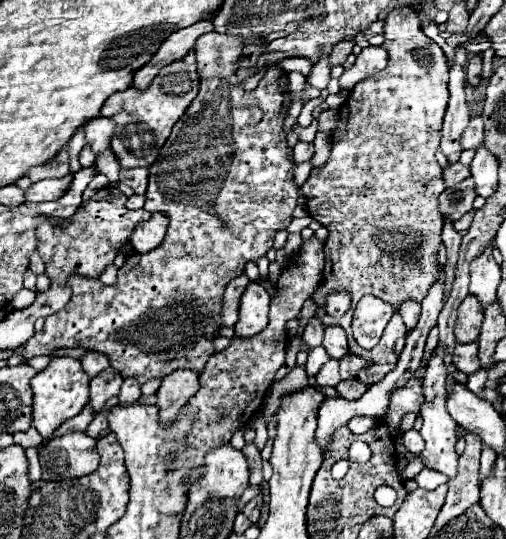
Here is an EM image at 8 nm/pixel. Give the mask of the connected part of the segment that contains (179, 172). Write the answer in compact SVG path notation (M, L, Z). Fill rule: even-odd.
M217 32L199 36L195 44L197 70L201 76L199 94L183 118L173 126L161 152L173 156L159 156L149 168L147 198L175 196L167 208L169 238L165 238L163 244L153 248L149 254L127 254L125 264L119 268L119 276L111 286L105 286L101 280L71 274L67 280L67 288L71 288L69 304L47 316L43 330L25 342L25 362L39 354L53 356L61 348L83 346L87 350L107 354L111 358L111 366L123 378L137 378L141 384L151 378L163 378L177 368L189 368L195 372L203 370L207 358L213 354L211 340L221 328L219 310L225 286L229 280L243 274L247 262L255 262L267 254L273 246L275 232L287 228L293 220L299 196L293 182L295 164L289 158L291 152L283 134L283 118L287 114L285 72L281 68L271 68L253 92L245 92L237 86L239 80L235 78L235 70L239 56L251 54L253 48L261 44L263 38L233 38Z

